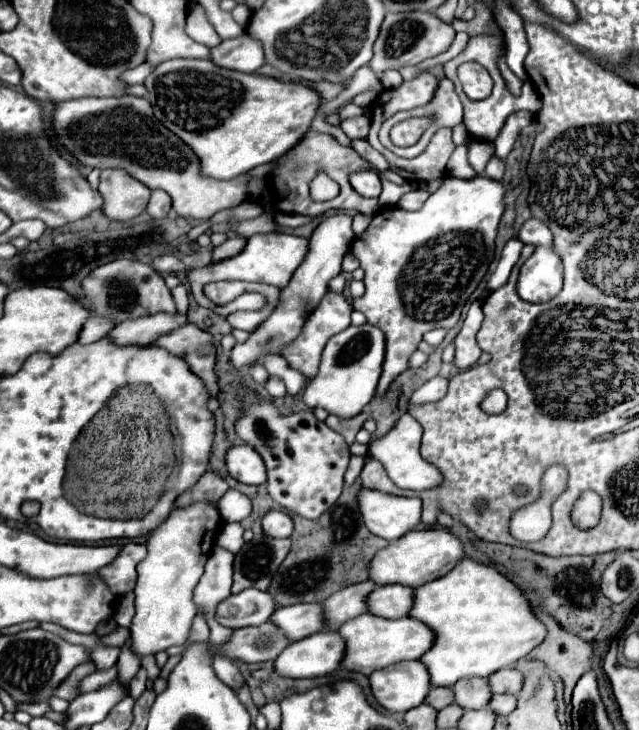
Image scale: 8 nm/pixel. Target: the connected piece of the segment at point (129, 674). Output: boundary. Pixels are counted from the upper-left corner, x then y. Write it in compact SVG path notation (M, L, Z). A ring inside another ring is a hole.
M130 641L122 647L122 653L120 653L120 659L118 659L116 665L118 665L118 669L120 669L118 679L124 683L124 689L126 689L126 693L128 693L130 681L134 679L134 675L136 675L138 669L140 669L140 659L138 659L134 653L130 653Z

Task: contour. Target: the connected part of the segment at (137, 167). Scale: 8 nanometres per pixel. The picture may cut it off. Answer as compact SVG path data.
M84 97L64 101L54 113L54 133L82 165L88 167L120 167L150 189L164 189L172 197L172 207L180 217L196 221L210 219L218 211L234 209L248 197L250 175L244 173L230 181L218 181L200 173L200 159L180 137L160 125L152 113L152 105L144 97Z

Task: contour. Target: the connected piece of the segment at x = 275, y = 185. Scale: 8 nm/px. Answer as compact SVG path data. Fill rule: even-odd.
M308 133L290 153L280 157L280 167L274 171L272 177L272 203L282 213L300 213L300 215L322 215L336 209L356 209L364 215L374 215L378 211L378 199L360 197L352 185L348 183L348 175L354 171L368 169L368 161L364 161L354 149L342 147L332 135L326 133ZM318 171L324 171L330 179L340 185L338 197L330 201L312 201L310 197L310 181L316 177Z

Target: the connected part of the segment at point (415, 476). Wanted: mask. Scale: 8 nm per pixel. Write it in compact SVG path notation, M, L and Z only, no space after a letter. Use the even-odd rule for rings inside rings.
M405 413L396 422L394 429L390 433L386 433L384 437L376 439L374 443L370 443L372 457L378 459L384 465L388 477L402 489L422 491L422 489L434 489L434 487L438 487L442 483L440 471L434 465L430 465L428 461L422 459L422 455L420 455L420 439L422 439L422 425L409 413Z

